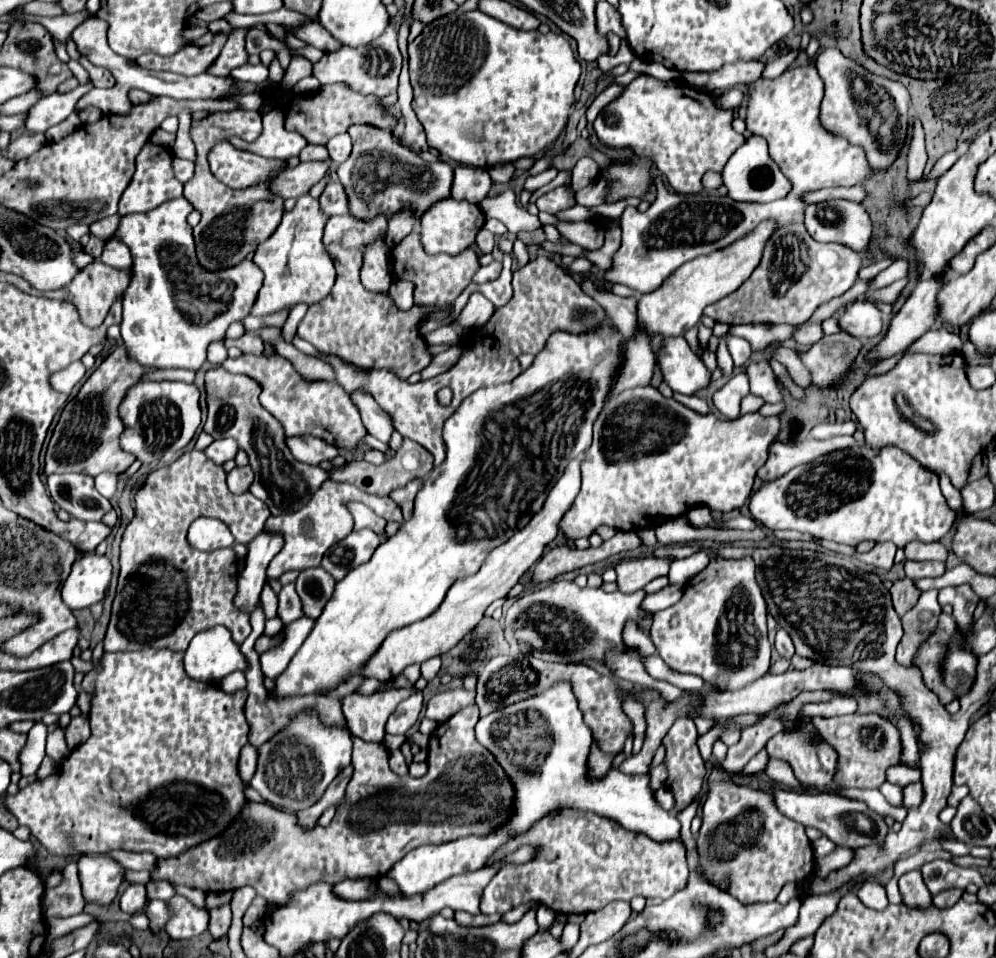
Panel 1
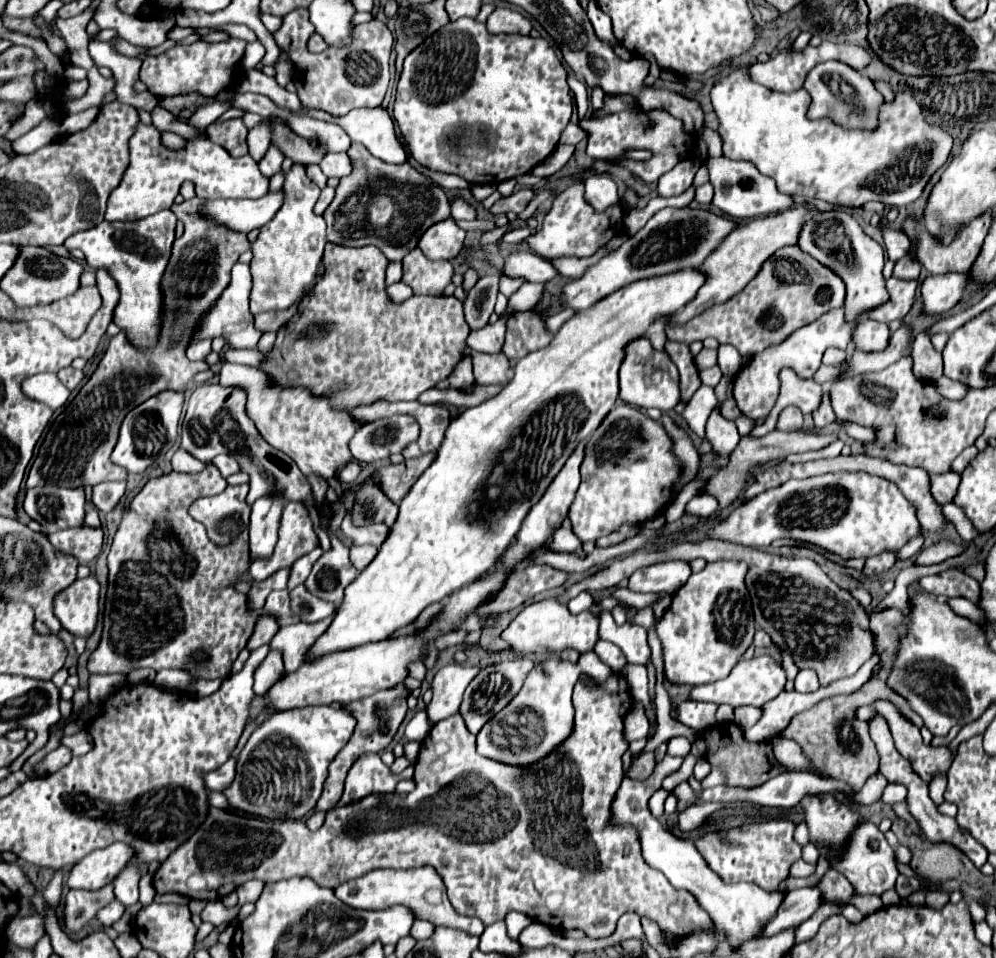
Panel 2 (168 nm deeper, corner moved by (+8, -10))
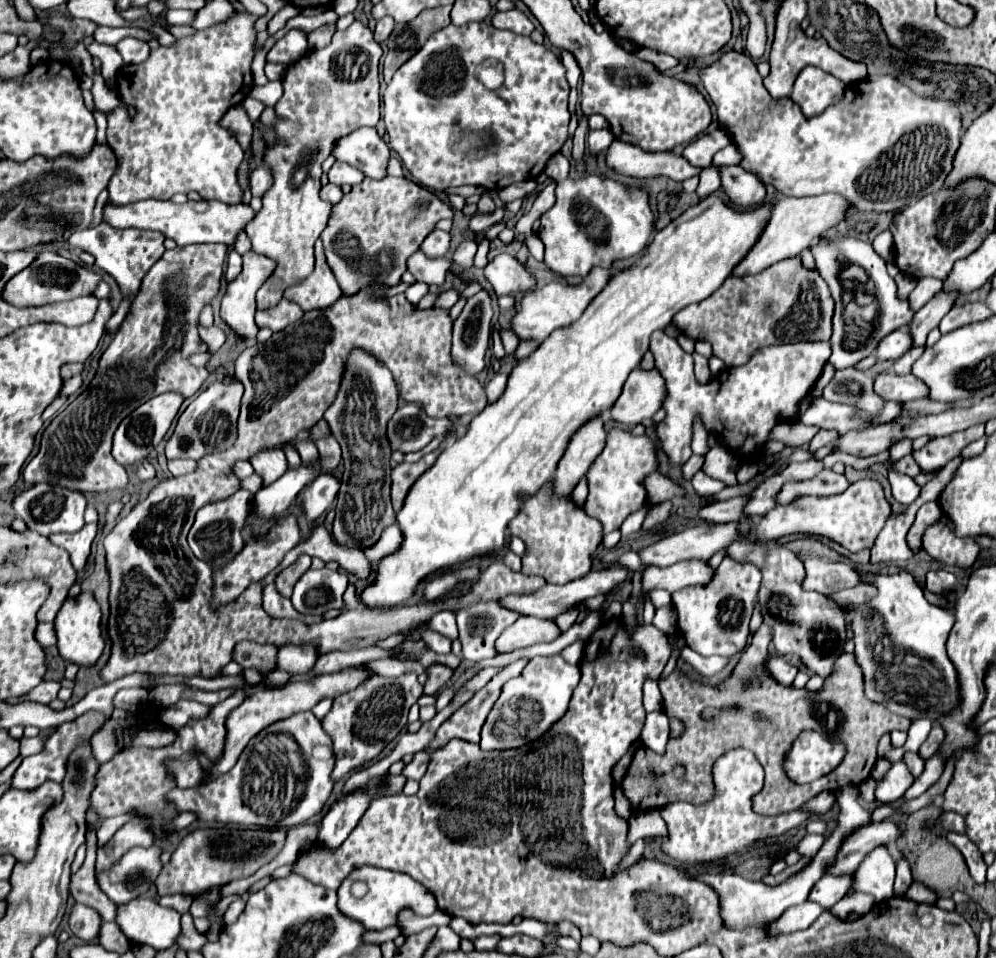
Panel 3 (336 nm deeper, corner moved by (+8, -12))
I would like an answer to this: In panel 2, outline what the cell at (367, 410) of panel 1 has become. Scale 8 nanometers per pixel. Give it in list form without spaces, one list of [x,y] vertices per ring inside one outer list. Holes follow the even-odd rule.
[[[392,416],[360,426],[350,440],[350,452],[360,462],[386,460],[418,438],[418,422],[412,416]]]

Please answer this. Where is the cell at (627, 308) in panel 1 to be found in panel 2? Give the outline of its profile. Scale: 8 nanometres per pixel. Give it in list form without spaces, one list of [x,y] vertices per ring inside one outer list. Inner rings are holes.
[[[646,336],[634,338],[630,346],[624,348],[624,354],[626,356],[620,366],[620,398],[640,408],[672,410],[680,402],[680,374],[670,356],[654,350]]]

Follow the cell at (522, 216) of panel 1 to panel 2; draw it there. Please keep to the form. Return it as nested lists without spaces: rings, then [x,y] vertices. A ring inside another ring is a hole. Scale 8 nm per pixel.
[[[570,186],[554,198],[554,206],[546,216],[546,220],[542,224],[542,230],[536,232],[534,236],[526,238],[528,246],[536,254],[540,254],[548,260],[554,260],[554,258],[560,258],[560,256],[578,256],[578,258],[592,256],[622,226],[624,210],[620,210],[620,206],[614,206],[614,208],[606,210],[606,214],[604,212],[596,214],[586,204],[582,190],[584,190],[584,186]]]

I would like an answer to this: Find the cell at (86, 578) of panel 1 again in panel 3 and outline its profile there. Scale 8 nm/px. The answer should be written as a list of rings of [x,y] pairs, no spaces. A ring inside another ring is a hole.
[[[80,592],[76,598],[68,598],[56,616],[56,636],[58,636],[58,654],[62,660],[72,662],[82,668],[90,668],[98,662],[104,650],[104,636],[102,636],[102,622],[100,622],[100,608],[92,594]]]

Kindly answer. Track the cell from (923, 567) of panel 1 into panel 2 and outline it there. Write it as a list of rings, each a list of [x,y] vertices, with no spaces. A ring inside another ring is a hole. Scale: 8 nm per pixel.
[[[944,570],[940,574],[934,574],[934,576],[924,576],[920,578],[920,586],[924,592],[928,594],[944,594],[944,596],[962,596],[962,598],[968,598],[970,602],[978,604],[980,600],[980,584],[970,578],[968,574],[964,574],[962,570]]]

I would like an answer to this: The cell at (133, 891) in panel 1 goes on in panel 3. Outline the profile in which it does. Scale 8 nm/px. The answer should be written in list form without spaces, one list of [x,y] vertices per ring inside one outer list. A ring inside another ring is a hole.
[[[74,904],[68,914],[68,926],[74,936],[78,936],[84,942],[90,942],[98,936],[100,916],[96,910],[92,910],[84,904]]]

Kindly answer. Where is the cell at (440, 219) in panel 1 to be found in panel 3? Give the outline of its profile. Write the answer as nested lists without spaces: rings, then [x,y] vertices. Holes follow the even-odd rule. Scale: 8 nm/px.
[[[442,230],[430,232],[430,236],[426,236],[426,240],[422,242],[422,250],[430,258],[444,256],[448,252],[448,248],[450,248],[450,234],[442,232]]]

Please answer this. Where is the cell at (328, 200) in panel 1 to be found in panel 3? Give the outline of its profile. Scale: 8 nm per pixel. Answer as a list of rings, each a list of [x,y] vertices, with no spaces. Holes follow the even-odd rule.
[[[326,184],[320,190],[320,198],[326,200],[326,202],[330,202],[330,204],[336,204],[338,200],[342,200],[342,188],[336,186],[336,184]]]

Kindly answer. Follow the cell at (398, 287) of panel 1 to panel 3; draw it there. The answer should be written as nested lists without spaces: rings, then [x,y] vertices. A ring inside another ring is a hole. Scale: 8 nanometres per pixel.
[[[416,282],[406,290],[405,296],[412,304],[416,305],[427,294],[428,290],[427,284]]]

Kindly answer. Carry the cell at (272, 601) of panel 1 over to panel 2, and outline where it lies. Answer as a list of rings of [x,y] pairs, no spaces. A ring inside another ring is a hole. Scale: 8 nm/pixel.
[[[262,614],[256,622],[256,628],[254,628],[250,640],[248,640],[248,650],[254,650],[262,644],[268,644],[276,632],[278,632],[278,626],[276,626],[274,618],[266,618],[266,614]]]

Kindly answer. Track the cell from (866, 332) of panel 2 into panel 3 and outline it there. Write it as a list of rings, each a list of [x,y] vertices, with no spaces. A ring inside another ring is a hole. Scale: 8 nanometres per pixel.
[[[904,328],[898,332],[892,332],[890,336],[886,336],[886,340],[882,340],[882,344],[878,344],[878,360],[886,362],[886,360],[898,360],[900,356],[904,356],[908,350],[912,348],[912,336],[910,332]]]

